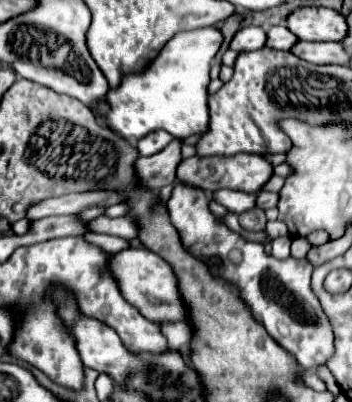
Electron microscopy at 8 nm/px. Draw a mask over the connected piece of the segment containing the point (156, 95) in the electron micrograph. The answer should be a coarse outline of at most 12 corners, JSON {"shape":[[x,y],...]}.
{"shape":[[214,27],[174,35],[94,117],[136,143],[208,129]]}

